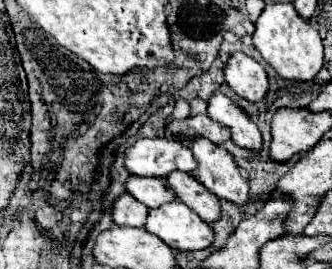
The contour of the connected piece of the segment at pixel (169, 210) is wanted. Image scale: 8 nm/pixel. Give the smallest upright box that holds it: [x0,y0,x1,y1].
[143,200,213,250]

